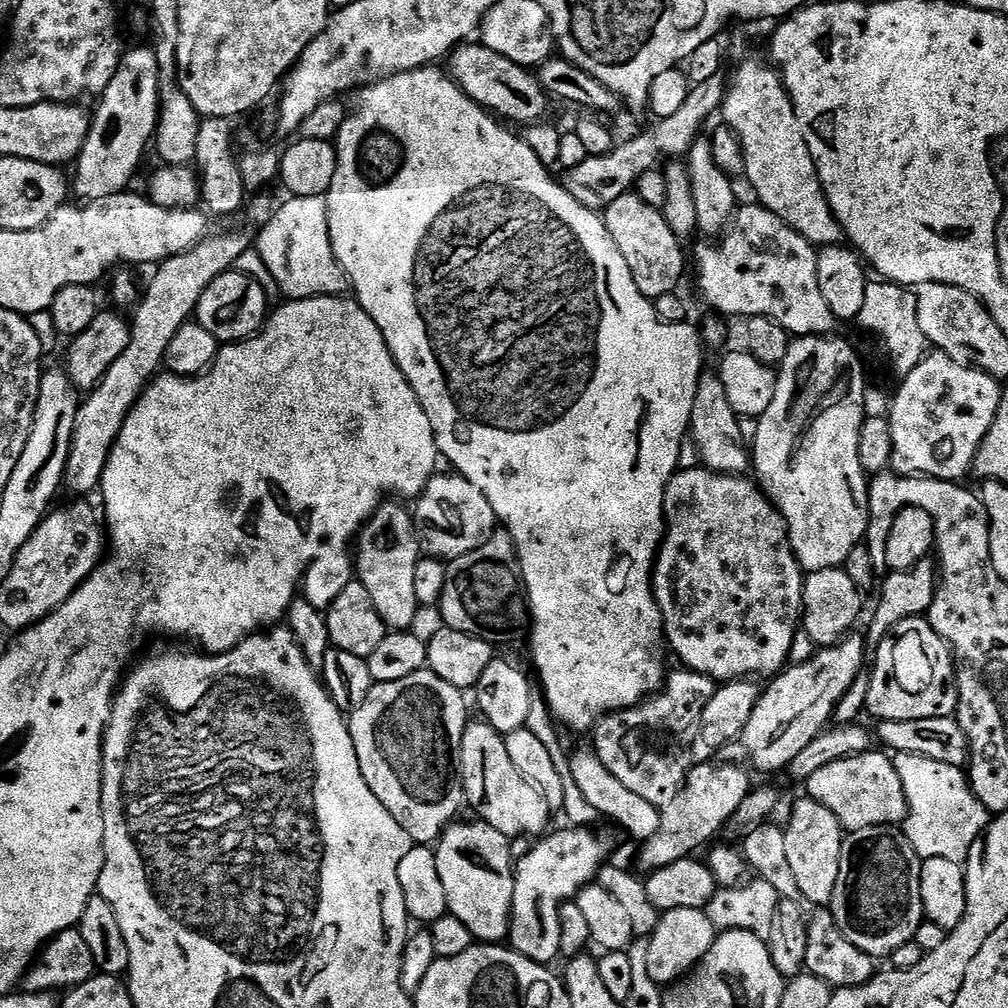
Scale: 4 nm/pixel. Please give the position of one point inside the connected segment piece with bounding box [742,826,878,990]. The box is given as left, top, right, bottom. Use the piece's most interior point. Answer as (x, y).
(829, 955)

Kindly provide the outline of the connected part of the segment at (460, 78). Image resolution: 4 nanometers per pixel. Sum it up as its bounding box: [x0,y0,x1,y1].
[447,42,550,126]

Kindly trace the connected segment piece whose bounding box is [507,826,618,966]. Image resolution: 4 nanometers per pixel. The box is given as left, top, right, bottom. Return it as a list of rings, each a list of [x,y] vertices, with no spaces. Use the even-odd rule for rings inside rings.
[[[568,826],[565,832],[553,831],[536,844],[524,857],[514,864],[514,894],[512,898],[512,921],[508,924],[507,939],[513,952],[521,952],[526,958],[545,966],[551,965],[552,959],[560,956],[560,909],[577,897],[579,892],[599,877],[601,868],[609,863],[610,857],[617,847],[615,840],[608,832],[595,832],[595,827]]]

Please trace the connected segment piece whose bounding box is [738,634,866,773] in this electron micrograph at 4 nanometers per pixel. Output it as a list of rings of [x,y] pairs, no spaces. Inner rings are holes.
[[[856,635],[845,636],[831,648],[820,648],[806,662],[785,667],[769,683],[773,684],[761,691],[758,706],[754,706],[754,714],[750,714],[750,722],[746,722],[746,730],[738,741],[757,773],[787,769],[795,756],[829,727],[836,703],[850,690],[863,669],[860,667],[864,664],[866,640],[863,635]]]

